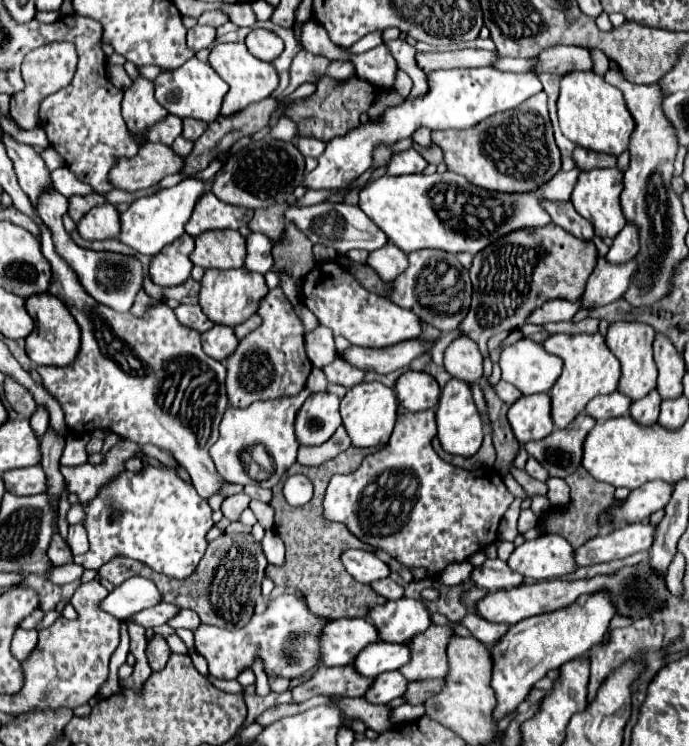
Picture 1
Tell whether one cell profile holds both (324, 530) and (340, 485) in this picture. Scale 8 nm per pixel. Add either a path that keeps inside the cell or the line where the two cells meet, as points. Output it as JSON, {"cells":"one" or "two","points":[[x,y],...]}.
{"cells":"two","points":[[373,453],[363,459],[361,466],[357,470],[340,472],[330,480],[323,505],[324,516],[329,521],[345,524],[355,537],[377,549]]}

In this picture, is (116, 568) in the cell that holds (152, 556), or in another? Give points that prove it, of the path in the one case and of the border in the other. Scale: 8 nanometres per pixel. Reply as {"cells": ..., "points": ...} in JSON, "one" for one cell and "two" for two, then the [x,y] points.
{"cells":"two","points":[[98,571],[111,559],[121,556],[140,561],[157,573],[162,573],[175,579],[186,579],[195,572],[197,565],[201,562],[207,550]]}

